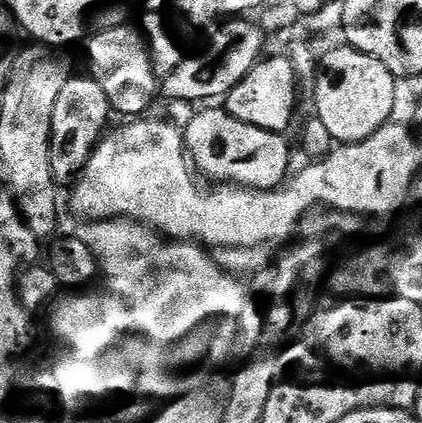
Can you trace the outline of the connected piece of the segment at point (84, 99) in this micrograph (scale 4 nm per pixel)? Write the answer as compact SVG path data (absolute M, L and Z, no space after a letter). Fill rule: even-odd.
M73 75L65 83L61 95L57 95L57 107L53 107L53 123L51 124L51 170L56 182L74 182L80 171L87 166L91 152L99 144L108 128L107 116L112 116L111 104L105 99L105 91L91 76Z

